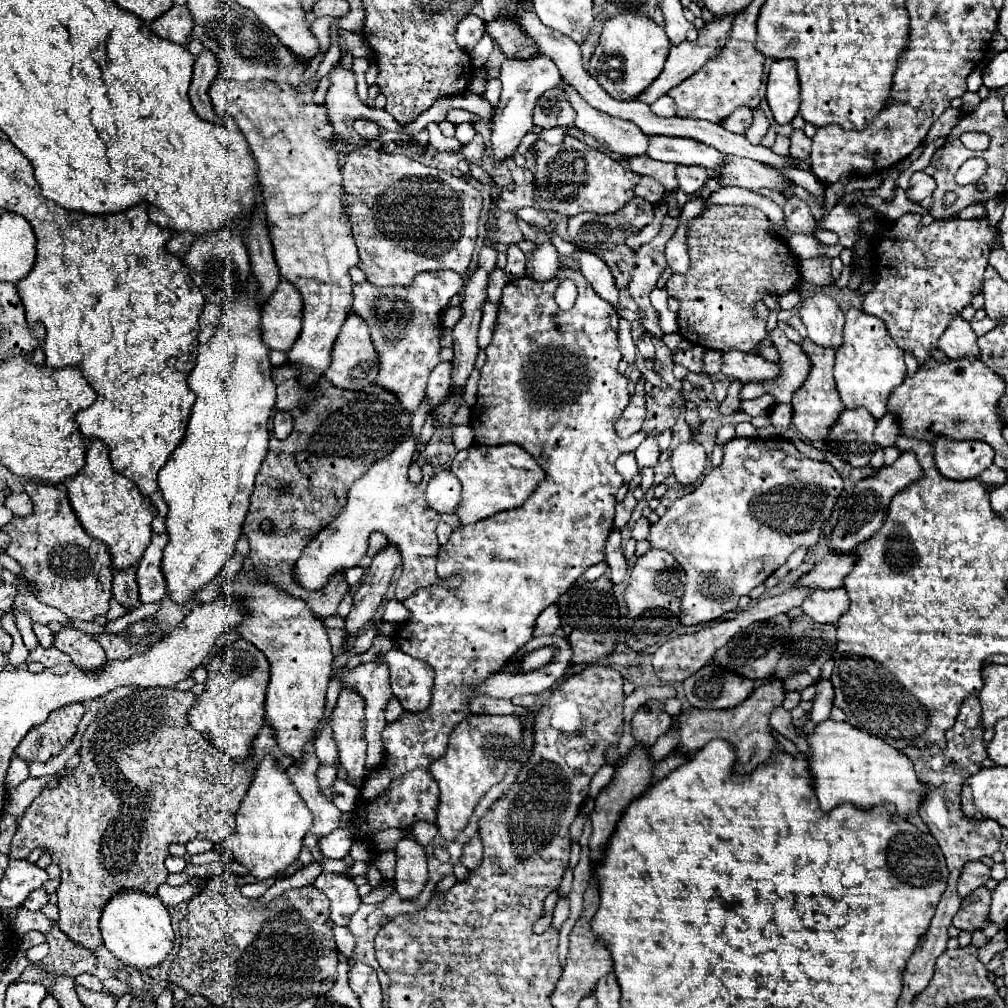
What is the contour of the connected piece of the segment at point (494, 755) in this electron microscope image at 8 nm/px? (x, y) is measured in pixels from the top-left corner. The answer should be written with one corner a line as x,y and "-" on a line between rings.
469,714
451,734
447,754
431,764
431,774
439,784
441,798
437,808
439,834
453,842
467,826
477,802
487,788
505,778
505,770
513,762
521,762
525,754
523,746
523,722
519,716
489,716

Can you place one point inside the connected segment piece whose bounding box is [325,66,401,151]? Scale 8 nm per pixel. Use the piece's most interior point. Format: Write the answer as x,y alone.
343,105

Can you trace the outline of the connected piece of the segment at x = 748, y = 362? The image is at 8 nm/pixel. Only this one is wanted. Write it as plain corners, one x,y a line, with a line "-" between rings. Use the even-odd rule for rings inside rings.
739,350
725,352
725,364
721,368
723,374
733,376
735,380
747,382
767,382
775,380
781,374
781,366
777,362
769,362
757,354
743,354

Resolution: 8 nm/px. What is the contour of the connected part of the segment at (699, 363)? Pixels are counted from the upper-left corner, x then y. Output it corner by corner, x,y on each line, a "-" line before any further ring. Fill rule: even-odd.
693,346
691,350
677,350
673,354
673,362
685,366
687,370
697,374
703,374
703,358
705,355
705,348
701,346

